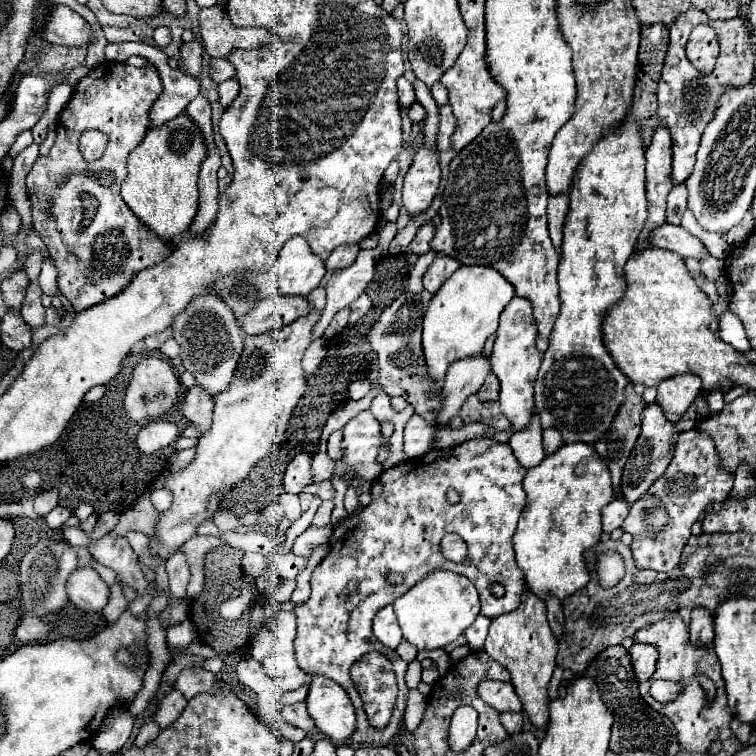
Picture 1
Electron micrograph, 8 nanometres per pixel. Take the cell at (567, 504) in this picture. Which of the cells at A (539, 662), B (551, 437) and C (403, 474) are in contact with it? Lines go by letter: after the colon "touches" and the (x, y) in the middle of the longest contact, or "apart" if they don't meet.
A: touches (535, 594)
B: touches (555, 451)
C: touches (515, 531)

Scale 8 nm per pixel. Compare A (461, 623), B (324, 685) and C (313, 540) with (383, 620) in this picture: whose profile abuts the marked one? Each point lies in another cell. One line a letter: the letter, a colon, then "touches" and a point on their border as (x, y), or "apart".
A: touches (397, 621)
B: apart
C: apart

